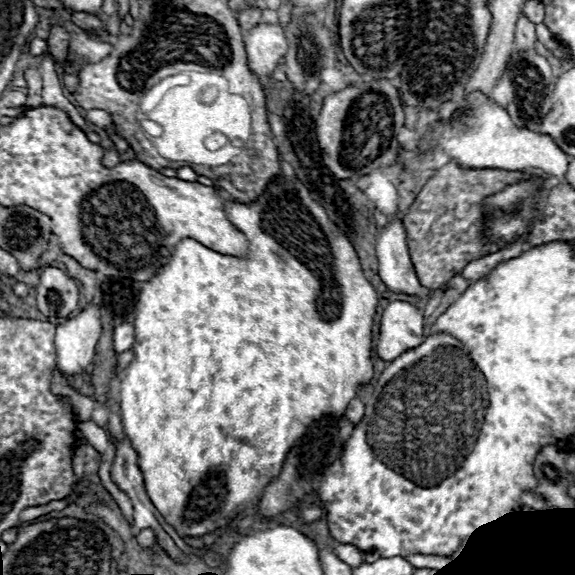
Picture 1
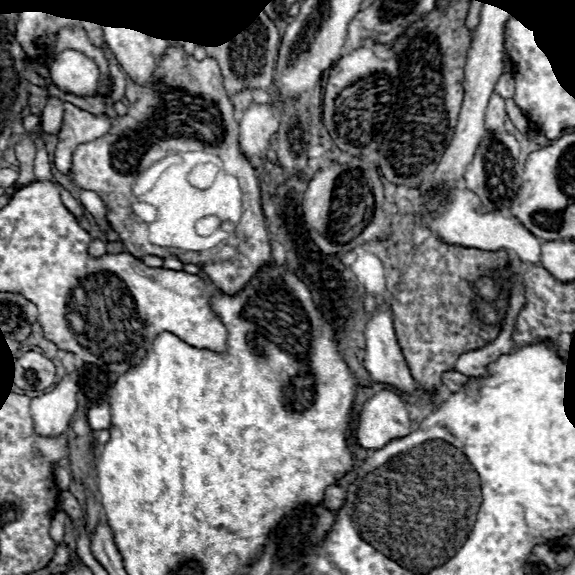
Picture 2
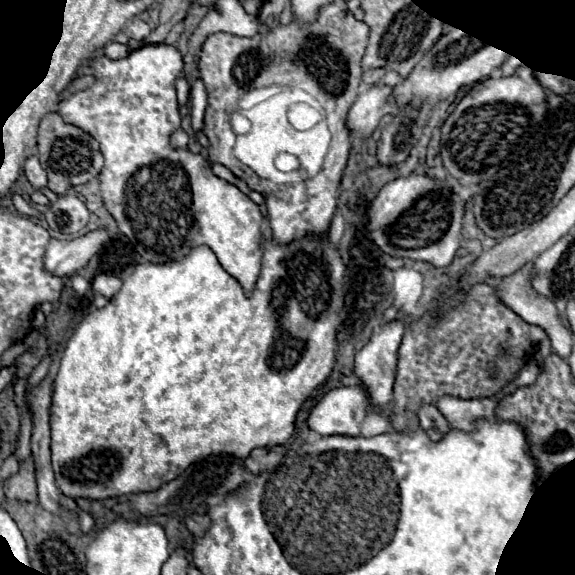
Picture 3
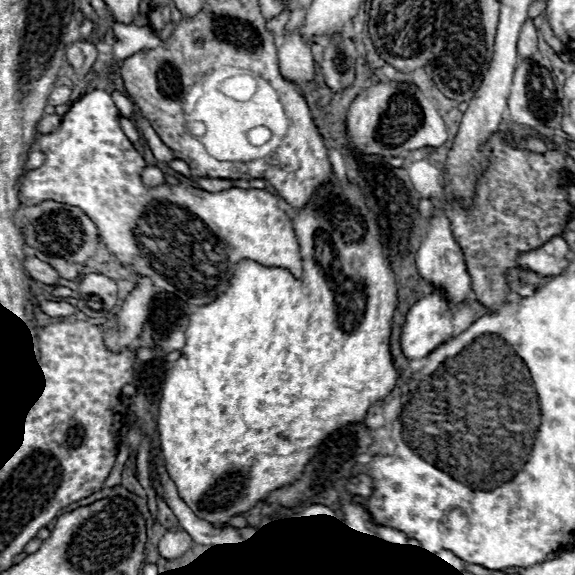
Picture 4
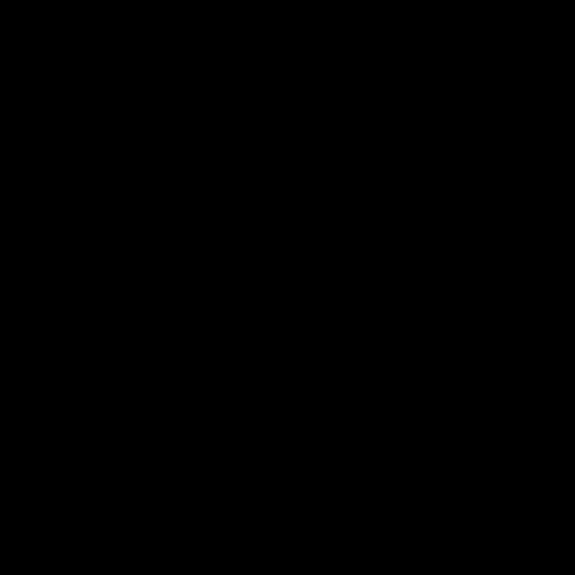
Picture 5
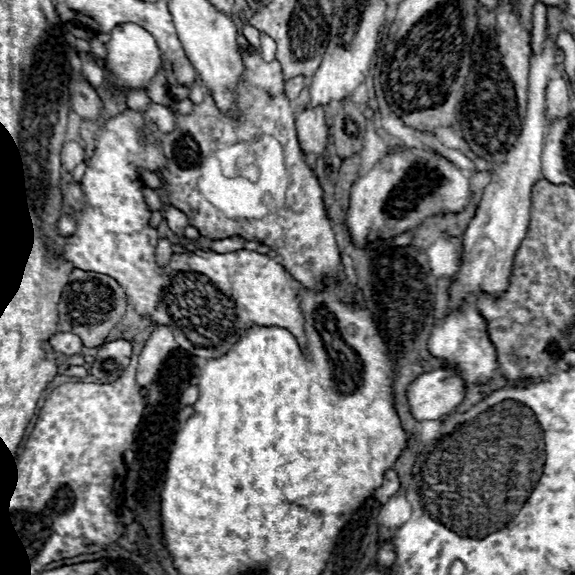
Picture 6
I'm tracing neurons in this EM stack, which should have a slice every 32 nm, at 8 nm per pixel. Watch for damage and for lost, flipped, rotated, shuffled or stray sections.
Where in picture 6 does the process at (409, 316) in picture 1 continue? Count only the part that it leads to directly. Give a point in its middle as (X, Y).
(435, 395)

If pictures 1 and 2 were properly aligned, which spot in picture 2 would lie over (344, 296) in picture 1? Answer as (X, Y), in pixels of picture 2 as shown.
(322, 382)

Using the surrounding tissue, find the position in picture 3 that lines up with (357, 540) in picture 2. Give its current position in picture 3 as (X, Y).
(256, 506)

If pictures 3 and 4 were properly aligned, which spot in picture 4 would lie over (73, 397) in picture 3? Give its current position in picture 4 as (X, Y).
(182, 444)

